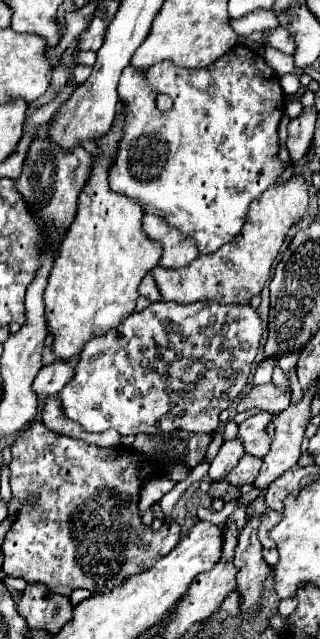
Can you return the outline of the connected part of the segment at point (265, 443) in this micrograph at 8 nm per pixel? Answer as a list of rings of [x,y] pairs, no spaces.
[[[258,411],[256,415],[252,415],[240,423],[238,437],[242,439],[246,453],[256,455],[256,457],[264,457],[270,451],[272,437],[266,429],[272,423],[272,417],[274,415],[268,411]]]

